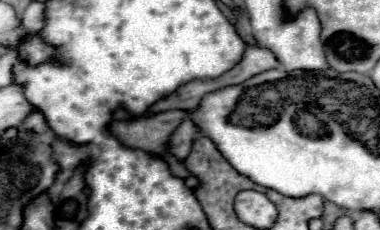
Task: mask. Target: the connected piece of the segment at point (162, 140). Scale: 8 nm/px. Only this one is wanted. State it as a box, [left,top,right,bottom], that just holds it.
[112,109,190,177]

